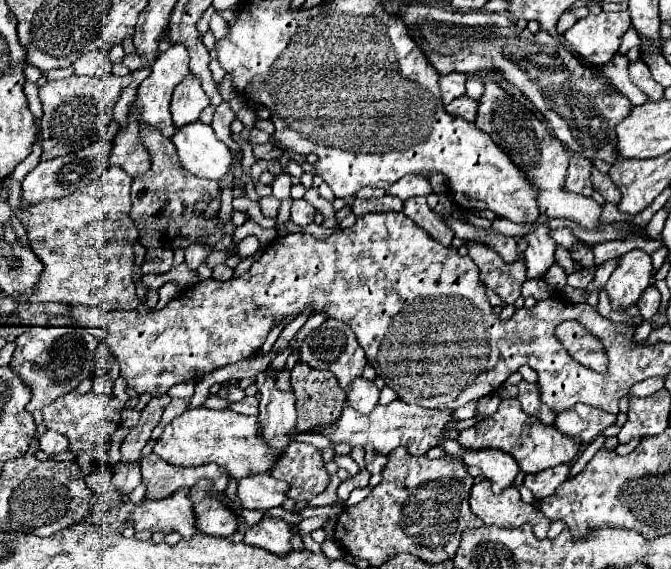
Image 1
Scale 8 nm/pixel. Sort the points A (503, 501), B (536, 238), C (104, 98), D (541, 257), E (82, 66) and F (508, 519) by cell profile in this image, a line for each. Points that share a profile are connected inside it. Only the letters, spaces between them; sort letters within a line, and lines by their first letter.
A F
B D
C
E

